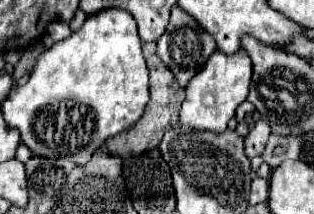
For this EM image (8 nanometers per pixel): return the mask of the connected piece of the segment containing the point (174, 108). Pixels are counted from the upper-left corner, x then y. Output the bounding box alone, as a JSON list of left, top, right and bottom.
[106,42,184,158]

